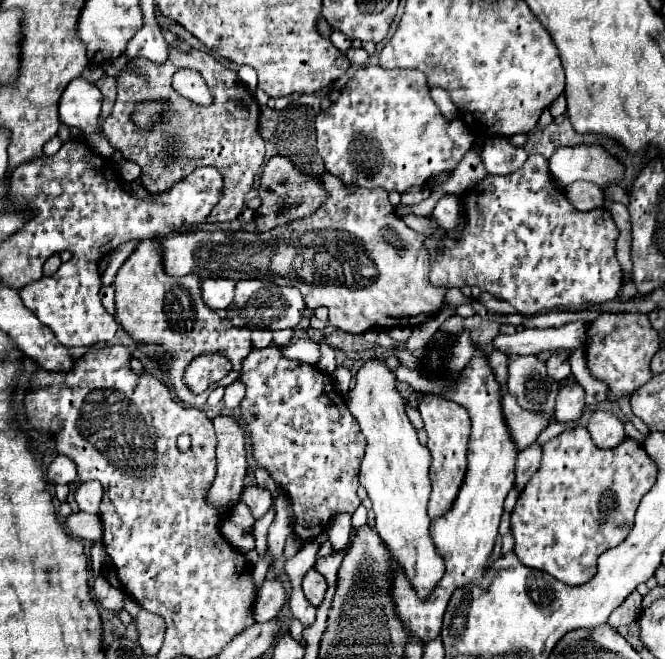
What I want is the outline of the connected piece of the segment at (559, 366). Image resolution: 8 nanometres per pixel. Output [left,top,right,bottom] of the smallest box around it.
[548,352,570,380]

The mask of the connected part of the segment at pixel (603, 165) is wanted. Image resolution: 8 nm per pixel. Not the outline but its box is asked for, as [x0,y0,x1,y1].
[548,144,624,190]

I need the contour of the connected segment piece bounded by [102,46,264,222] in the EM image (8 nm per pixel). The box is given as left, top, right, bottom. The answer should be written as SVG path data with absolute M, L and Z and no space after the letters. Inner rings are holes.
M170 46L170 58L166 60L166 64L158 66L150 60L136 58L132 62L132 68L134 72L122 72L118 76L118 98L112 106L112 112L102 124L110 144L120 150L126 160L132 160L142 168L140 180L150 194L168 192L176 182L180 182L180 178L200 166L214 166L224 178L224 192L210 212L208 222L236 220L244 210L244 196L252 188L254 176L264 162L264 140L258 132L260 106L254 96L240 84L236 72L224 68L218 60L200 50L184 54ZM183 68L194 69L201 74L214 96L214 104L198 106L174 92L172 76ZM148 98L168 100L168 104L172 106L168 120L162 122L164 128L162 124L158 124L152 130L138 130L132 124L132 110Z

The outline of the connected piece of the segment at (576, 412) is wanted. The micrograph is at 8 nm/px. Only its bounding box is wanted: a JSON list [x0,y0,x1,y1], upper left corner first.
[556,384,584,422]

